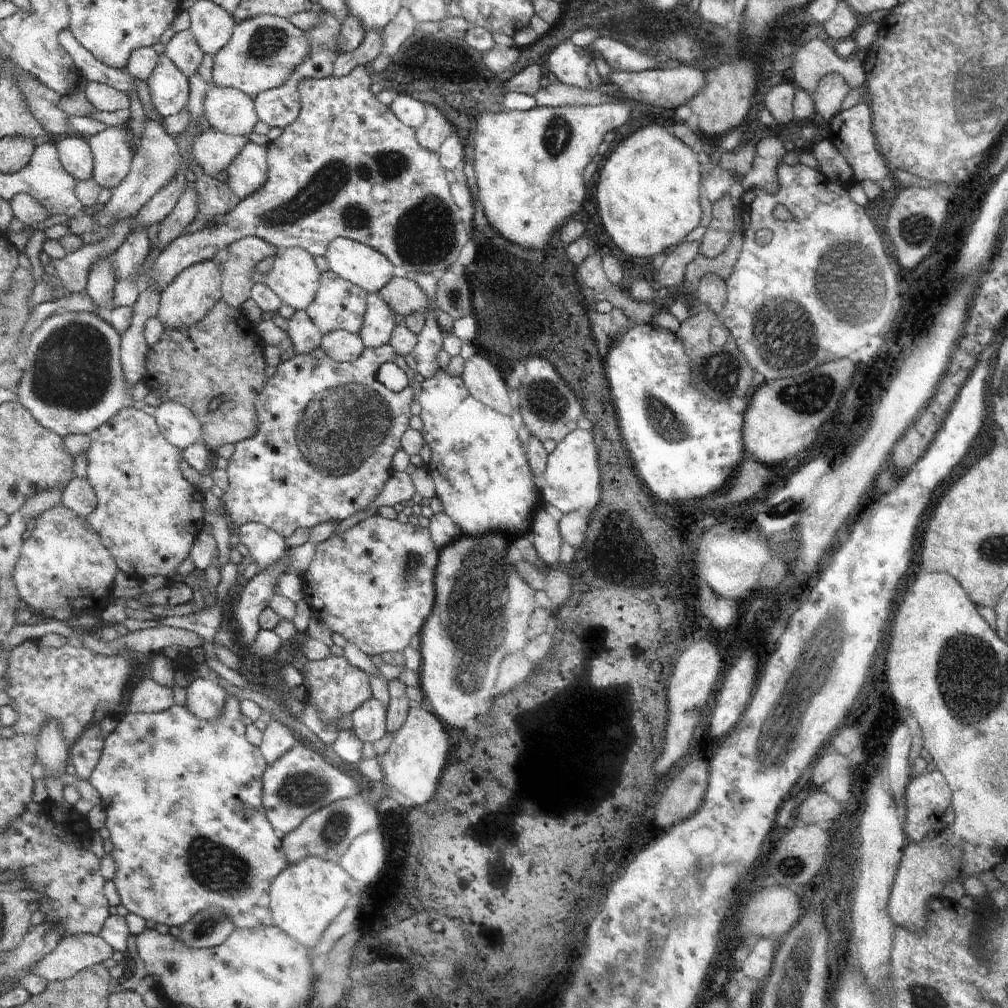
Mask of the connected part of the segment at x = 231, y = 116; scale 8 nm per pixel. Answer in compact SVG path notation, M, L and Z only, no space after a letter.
M217 85L205 96L205 115L214 130L230 135L250 135L259 122L254 98Z

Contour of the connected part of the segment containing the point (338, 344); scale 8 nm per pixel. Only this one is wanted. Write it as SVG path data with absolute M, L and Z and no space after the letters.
M336 330L323 335L322 350L337 362L355 362L361 358L365 349L365 343L359 334Z

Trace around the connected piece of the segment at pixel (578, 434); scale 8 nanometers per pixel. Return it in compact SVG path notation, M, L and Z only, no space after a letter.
M577 429L560 440L548 454L547 470L540 485L542 501L557 507L563 515L576 511L595 510L601 500L601 472L599 472L599 450L593 432Z

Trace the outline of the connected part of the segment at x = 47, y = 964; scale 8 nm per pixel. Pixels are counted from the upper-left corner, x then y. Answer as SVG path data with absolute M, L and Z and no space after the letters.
M77 934L61 939L59 946L41 962L37 962L29 974L47 978L48 982L73 978L80 970L102 964L113 958L115 949L101 935Z

